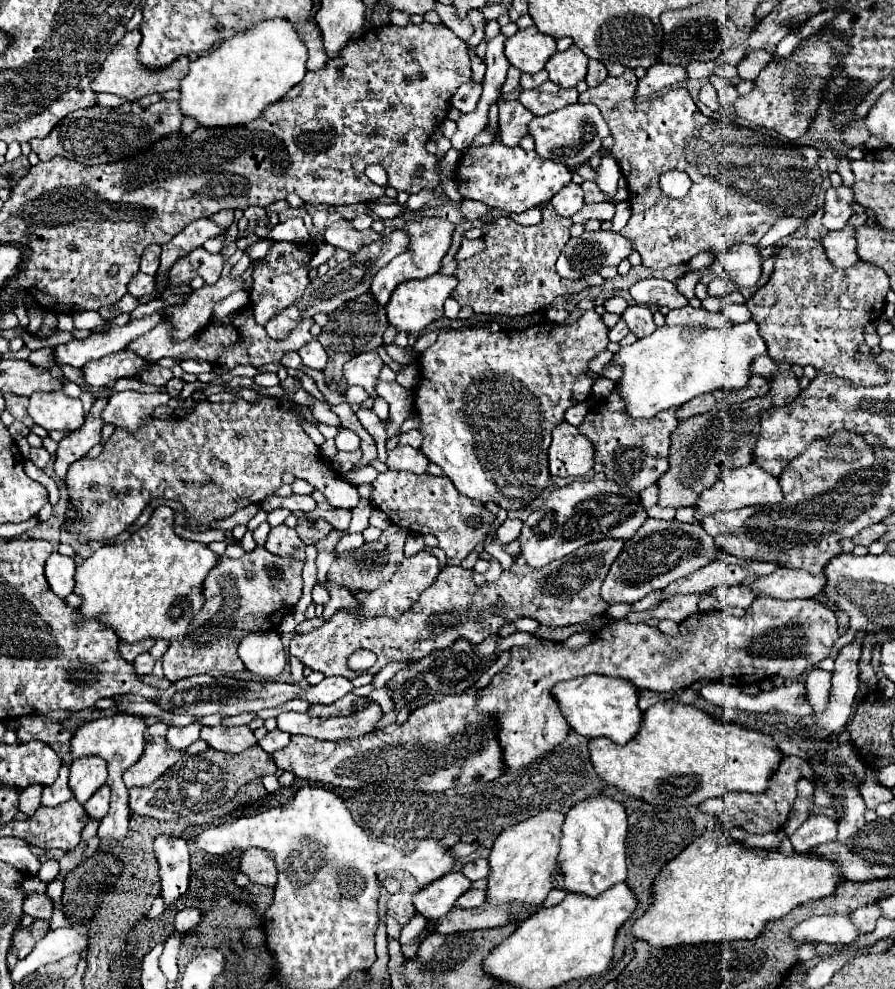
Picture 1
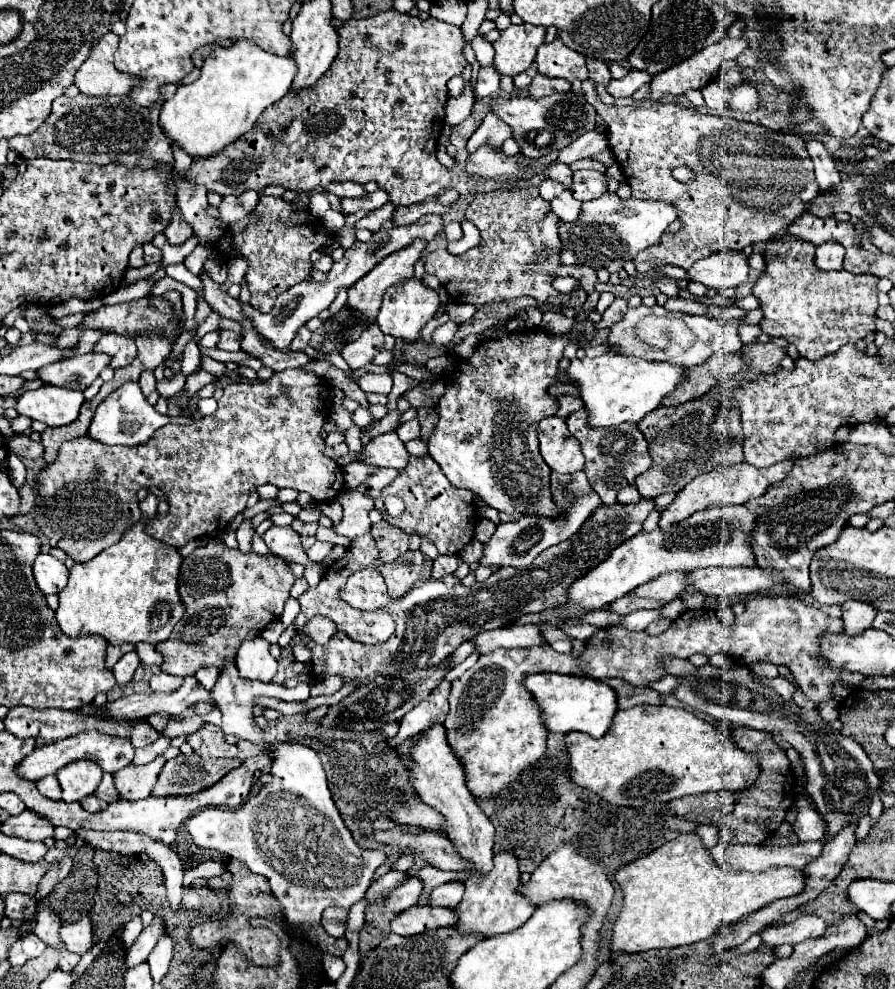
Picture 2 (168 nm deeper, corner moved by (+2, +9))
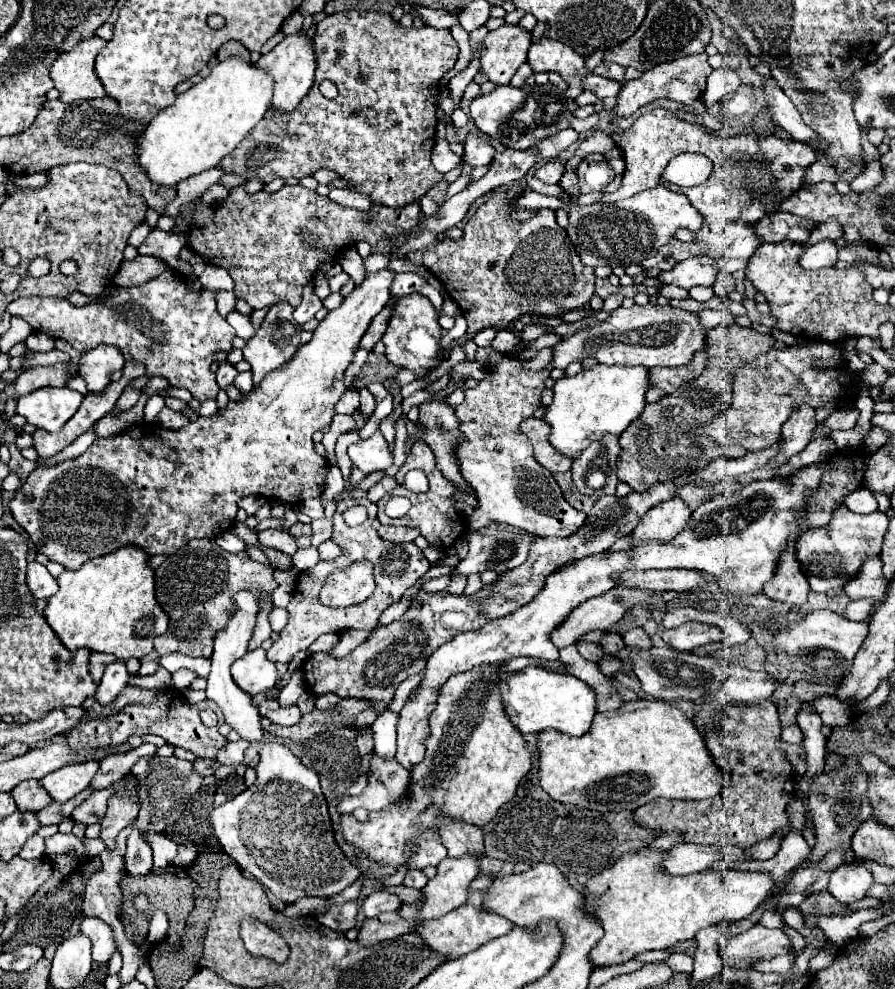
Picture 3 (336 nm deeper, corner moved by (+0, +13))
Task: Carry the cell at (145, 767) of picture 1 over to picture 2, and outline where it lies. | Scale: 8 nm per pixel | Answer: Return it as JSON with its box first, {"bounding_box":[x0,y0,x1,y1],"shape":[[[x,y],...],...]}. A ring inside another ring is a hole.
{"bounding_box":[114,758,164,800],"shape":[[[156,758],[144,766],[126,766],[124,770],[114,774],[114,786],[118,790],[120,800],[142,800],[148,798],[158,774],[164,766],[164,758]]]}

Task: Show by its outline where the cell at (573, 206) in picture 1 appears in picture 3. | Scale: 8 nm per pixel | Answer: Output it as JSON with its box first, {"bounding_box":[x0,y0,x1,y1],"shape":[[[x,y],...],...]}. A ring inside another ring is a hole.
{"bounding_box":[534,160,564,184],"shape":[[[550,160],[550,162],[542,164],[542,166],[538,166],[536,172],[534,172],[534,176],[538,180],[542,180],[544,184],[558,184],[562,172],[564,172],[564,166],[558,160]]]}

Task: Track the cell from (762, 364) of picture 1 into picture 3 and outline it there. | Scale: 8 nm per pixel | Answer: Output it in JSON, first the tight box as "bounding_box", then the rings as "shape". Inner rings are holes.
{"bounding_box":[698,309,734,330],"shape":[[[706,309],[704,312],[700,312],[698,316],[702,318],[702,322],[704,322],[704,326],[706,326],[707,330],[719,325],[734,324],[734,316],[727,310],[715,311]]]}

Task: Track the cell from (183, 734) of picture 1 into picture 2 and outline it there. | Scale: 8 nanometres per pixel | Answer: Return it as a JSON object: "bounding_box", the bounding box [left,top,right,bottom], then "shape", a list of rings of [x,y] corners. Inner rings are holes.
{"bounding_box":[132,736,170,766],"shape":[[[160,736],[156,742],[148,744],[146,748],[136,750],[132,764],[138,764],[138,766],[140,766],[140,764],[148,764],[148,762],[152,762],[156,756],[160,756],[168,746],[170,746],[170,740],[164,738],[164,736]]]}

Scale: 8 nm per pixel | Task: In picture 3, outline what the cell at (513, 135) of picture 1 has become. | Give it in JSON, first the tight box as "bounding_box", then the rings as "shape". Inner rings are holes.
{"bounding_box":[462,126,496,166],"shape":[[[472,126],[472,130],[468,132],[466,136],[466,142],[464,142],[464,156],[462,160],[470,166],[484,166],[484,164],[490,164],[492,158],[494,158],[494,152],[496,148],[484,138],[486,134],[482,134],[480,128]]]}

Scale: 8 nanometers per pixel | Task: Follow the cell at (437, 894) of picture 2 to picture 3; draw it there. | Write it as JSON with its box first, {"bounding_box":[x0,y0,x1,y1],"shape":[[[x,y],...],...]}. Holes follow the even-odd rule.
{"bounding_box":[382,886,424,904],"shape":[[[382,886],[384,890],[390,890],[390,892],[394,892],[396,896],[400,896],[400,900],[404,900],[406,904],[416,904],[418,900],[422,900],[424,898],[424,894],[420,892],[420,890],[416,890],[416,888],[406,888],[406,886]]]}

